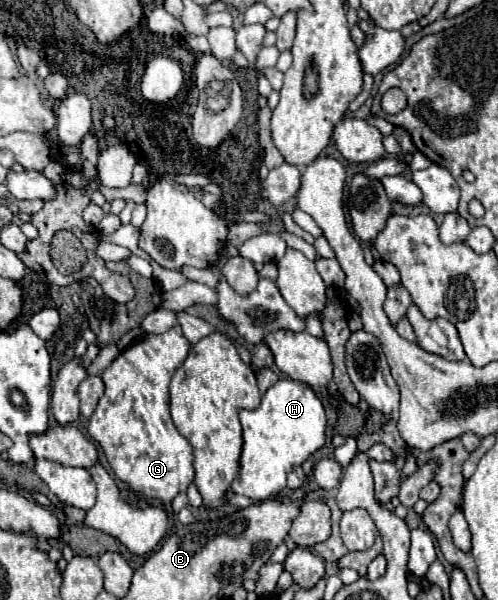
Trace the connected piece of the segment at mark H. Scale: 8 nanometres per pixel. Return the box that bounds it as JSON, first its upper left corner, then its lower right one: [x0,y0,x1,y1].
[229,379,325,501]

